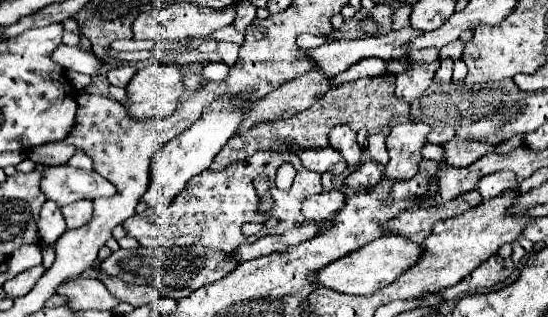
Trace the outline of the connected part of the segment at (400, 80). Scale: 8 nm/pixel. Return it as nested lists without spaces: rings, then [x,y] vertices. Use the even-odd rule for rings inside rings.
[[[439,60],[429,62],[429,64],[409,62],[407,70],[397,74],[397,88],[395,88],[397,98],[405,102],[413,102],[415,98],[419,98],[429,88],[437,68],[439,68]]]

